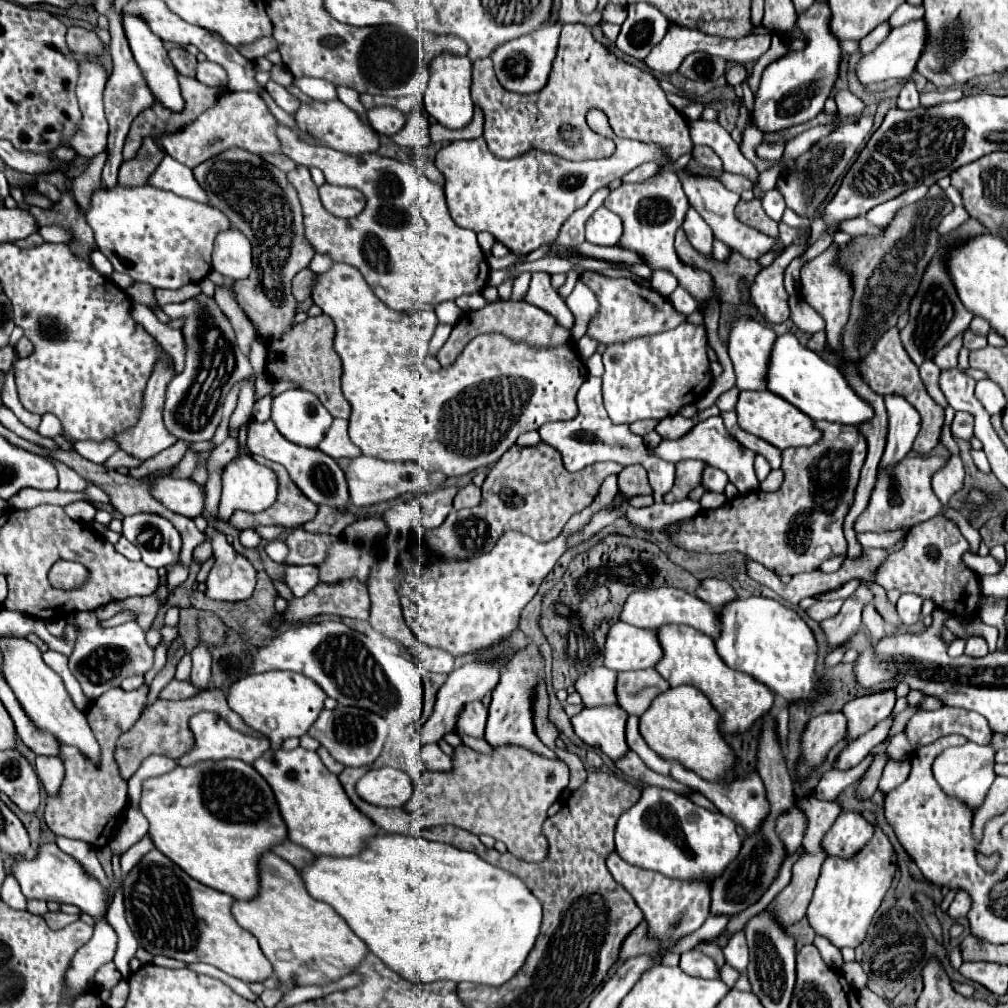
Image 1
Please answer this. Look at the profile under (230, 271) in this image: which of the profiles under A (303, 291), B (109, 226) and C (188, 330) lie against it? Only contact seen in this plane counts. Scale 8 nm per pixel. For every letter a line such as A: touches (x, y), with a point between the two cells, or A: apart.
A: apart
B: touches (213, 246)
C: apart

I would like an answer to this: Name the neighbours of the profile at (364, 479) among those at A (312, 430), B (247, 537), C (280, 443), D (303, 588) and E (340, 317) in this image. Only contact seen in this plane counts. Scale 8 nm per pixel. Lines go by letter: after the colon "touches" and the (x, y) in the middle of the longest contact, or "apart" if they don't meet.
A: apart
B: apart
C: touches (347, 487)
D: apart
E: touches (399, 461)

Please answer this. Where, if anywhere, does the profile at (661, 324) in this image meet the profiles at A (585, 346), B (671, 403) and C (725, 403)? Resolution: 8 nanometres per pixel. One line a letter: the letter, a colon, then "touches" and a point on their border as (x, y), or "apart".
A: touches (592, 338)
B: touches (646, 334)
C: apart

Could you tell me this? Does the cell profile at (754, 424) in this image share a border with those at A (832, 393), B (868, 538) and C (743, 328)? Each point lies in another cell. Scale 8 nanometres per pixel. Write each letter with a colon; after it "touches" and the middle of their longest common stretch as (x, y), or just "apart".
A: touches (792, 404)
B: apart
C: touches (753, 389)

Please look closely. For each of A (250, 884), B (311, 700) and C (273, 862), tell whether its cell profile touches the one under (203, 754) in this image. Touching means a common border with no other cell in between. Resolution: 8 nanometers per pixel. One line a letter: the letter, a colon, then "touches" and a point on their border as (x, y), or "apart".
A: touches (216, 761)
B: touches (269, 742)
C: apart

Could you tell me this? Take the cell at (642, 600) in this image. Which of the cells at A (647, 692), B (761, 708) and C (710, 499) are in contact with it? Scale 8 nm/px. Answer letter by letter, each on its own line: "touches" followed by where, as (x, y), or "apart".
A: apart
B: touches (688, 626)
C: apart

